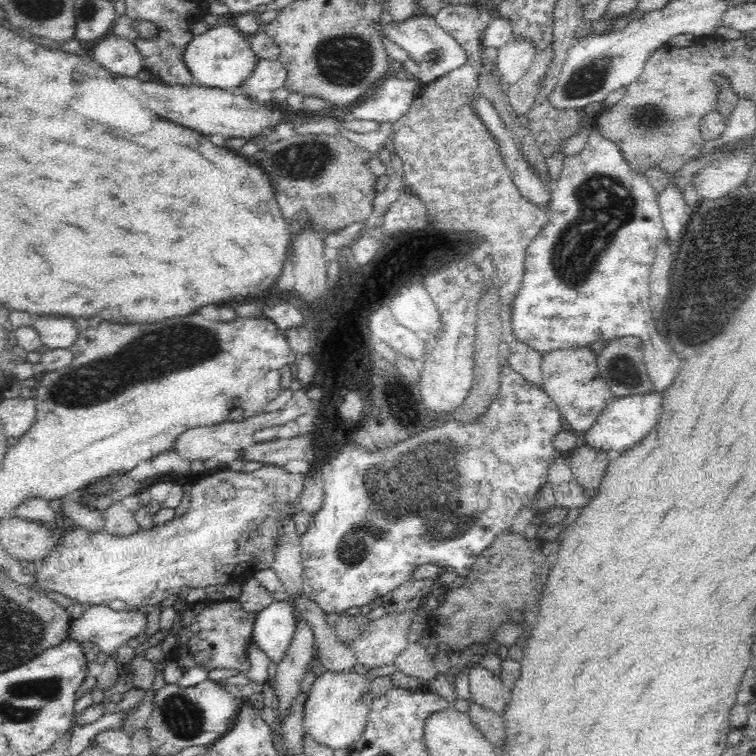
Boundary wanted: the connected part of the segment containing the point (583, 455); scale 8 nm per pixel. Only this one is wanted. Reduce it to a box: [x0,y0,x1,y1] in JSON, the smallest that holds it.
[566,445,613,495]

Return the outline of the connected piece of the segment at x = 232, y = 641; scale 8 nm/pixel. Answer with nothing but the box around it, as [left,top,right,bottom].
[170,600,257,672]

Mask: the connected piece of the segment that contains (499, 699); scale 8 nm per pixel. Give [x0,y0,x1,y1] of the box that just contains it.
[466,664,510,714]

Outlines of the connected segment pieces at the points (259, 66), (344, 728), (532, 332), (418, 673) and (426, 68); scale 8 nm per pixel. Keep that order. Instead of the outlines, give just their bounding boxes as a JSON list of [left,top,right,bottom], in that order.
[[240,59,288,96],[303,671,374,749],[511,125,676,394],[394,641,439,684],[378,13,470,84]]

